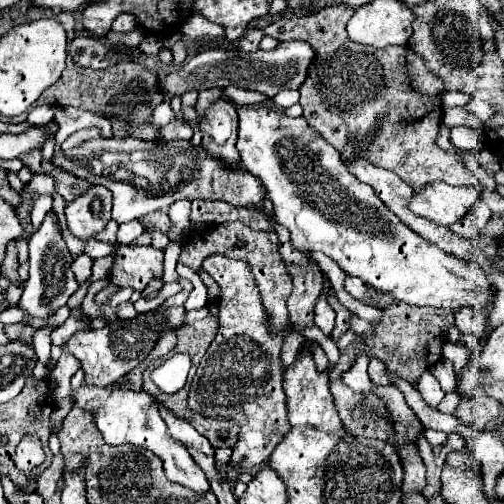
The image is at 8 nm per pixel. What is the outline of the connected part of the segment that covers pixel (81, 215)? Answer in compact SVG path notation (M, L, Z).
M94 184L84 190L84 194L76 196L72 202L66 204L68 230L82 240L90 240L94 238L94 234L102 232L104 226L110 222L110 210L110 190L102 184Z

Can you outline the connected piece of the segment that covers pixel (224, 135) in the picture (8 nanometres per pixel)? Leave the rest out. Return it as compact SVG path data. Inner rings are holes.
M218 98L202 116L198 116L198 128L202 132L202 146L212 154L222 158L230 166L238 166L238 114L236 106L226 100Z

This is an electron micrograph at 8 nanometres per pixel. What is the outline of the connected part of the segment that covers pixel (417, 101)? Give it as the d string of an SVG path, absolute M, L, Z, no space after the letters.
M338 4L330 8L322 8L310 16L292 16L280 18L266 26L264 36L276 40L304 40L316 50L314 64L310 68L308 80L300 88L300 104L304 108L304 118L308 124L320 132L320 136L330 142L338 152L344 154L346 160L366 156L376 166L396 172L406 184L414 190L424 188L434 180L448 182L452 186L480 186L478 178L460 162L460 158L452 152L444 152L436 144L438 124L442 118L442 96L444 86L442 80L436 78L420 56L414 54L410 46L390 46L390 48L372 48L364 44L354 44L346 34L346 22L354 14L352 8Z

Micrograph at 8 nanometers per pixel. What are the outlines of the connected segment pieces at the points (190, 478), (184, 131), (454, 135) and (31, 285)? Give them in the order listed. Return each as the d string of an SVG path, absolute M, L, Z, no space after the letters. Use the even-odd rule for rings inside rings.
M82 384L74 396L76 396L78 406L94 412L96 426L108 444L130 442L130 444L148 448L164 460L164 472L166 472L168 480L172 480L184 488L190 488L196 494L204 494L210 490L206 476L202 474L202 470L198 470L198 464L192 460L188 450L180 442L170 438L166 422L158 414L158 404L148 392L144 392L144 390L138 390L138 392L114 390L112 392L110 388L94 388L94 386Z
M176 116L170 124L166 124L160 132L160 138L162 140L174 140L174 138L184 138L184 140L190 140L194 136L194 130L190 126L190 122L186 122L184 118Z
M454 126L450 128L450 142L460 148L482 148L482 140L476 130L466 126Z
M48 212L44 224L36 234L32 234L28 246L30 246L30 278L24 284L24 294L20 300L20 308L26 310L32 316L48 318L52 310L58 310L68 302L68 298L78 290L78 284L74 280L74 274L70 270L72 266L72 254L66 248L66 242L62 240L62 234L56 226L56 214Z

